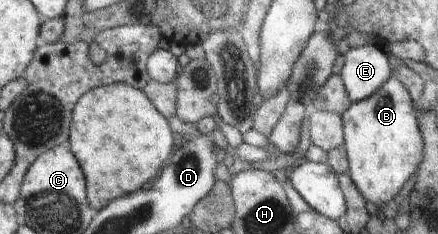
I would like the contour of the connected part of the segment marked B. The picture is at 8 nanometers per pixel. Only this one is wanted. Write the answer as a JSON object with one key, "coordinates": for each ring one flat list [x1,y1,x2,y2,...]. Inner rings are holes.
{"coordinates":[[392,75,391,79,370,98,362,102,354,102,344,111,343,115,343,143,346,148,349,168,347,174,352,178,356,189,375,206,386,206,398,195,398,191,417,175,422,161,422,129,418,129,419,119,416,119,414,105,408,90]]}

